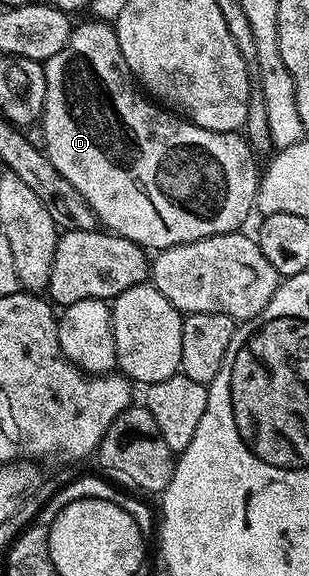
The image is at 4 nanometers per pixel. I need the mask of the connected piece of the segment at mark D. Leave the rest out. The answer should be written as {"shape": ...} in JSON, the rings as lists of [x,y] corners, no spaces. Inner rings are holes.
{"shape":[[[90,18],[87,24],[82,24],[79,28],[77,25],[71,31],[65,46],[51,60],[45,61],[44,67],[46,69],[46,97],[40,121],[46,139],[44,155],[52,162],[52,166],[56,166],[56,170],[60,170],[60,174],[64,174],[64,178],[68,178],[68,182],[72,182],[72,186],[76,186],[76,190],[80,190],[80,194],[84,194],[88,206],[92,206],[92,210],[98,215],[99,225],[105,231],[112,232],[115,236],[128,238],[147,250],[161,250],[177,244],[212,238],[225,232],[239,231],[243,227],[242,223],[249,218],[250,211],[252,213],[255,211],[260,164],[258,168],[257,162],[254,161],[256,153],[250,147],[245,135],[238,132],[204,130],[143,95],[134,77],[131,76],[129,68],[126,67],[124,58],[120,54],[120,42],[109,23]]]}

